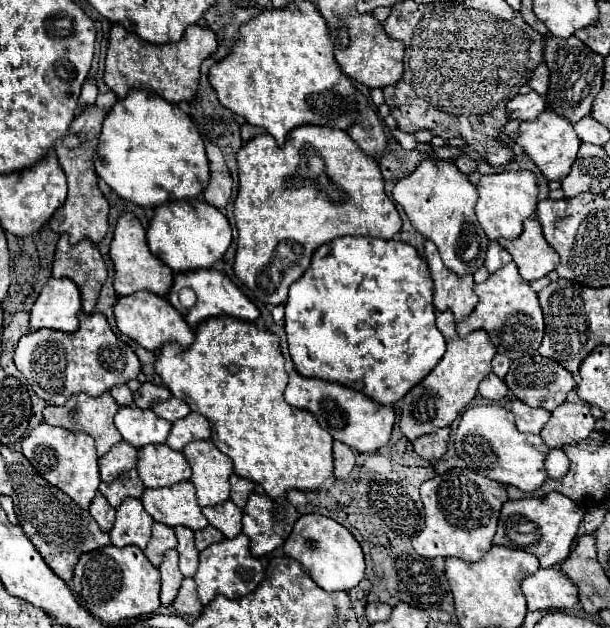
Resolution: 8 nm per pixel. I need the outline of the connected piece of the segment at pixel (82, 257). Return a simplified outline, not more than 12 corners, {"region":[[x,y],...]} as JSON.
{"region":[[60,236],[52,276],[74,280],[94,310],[106,264],[90,240]]}

